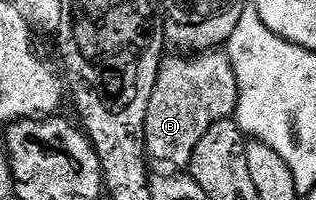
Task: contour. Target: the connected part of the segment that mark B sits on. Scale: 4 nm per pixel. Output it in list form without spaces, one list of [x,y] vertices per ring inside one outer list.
[[[206,50],[191,56],[191,60],[166,59],[157,75],[155,90],[151,94],[151,102],[147,106],[145,119],[145,151],[150,161],[158,160],[161,164],[170,164],[170,169],[188,169],[191,158],[195,154],[195,146],[199,146],[203,134],[215,126],[215,122],[228,120],[237,111],[237,79],[229,57],[221,50]]]

